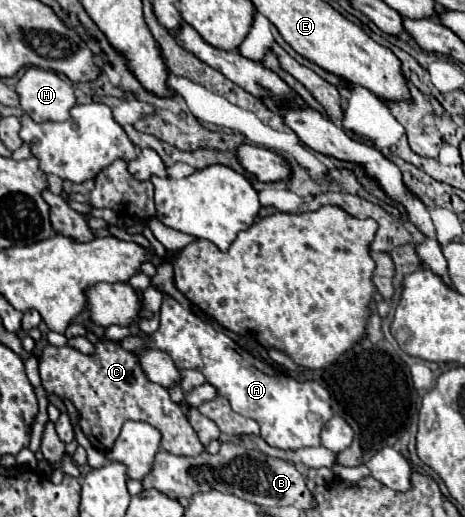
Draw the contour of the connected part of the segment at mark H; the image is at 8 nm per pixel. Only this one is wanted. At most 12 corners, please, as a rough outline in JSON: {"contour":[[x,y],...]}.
{"contour":[[28,68],[16,84],[36,122],[64,122],[74,88],[56,72]]}

